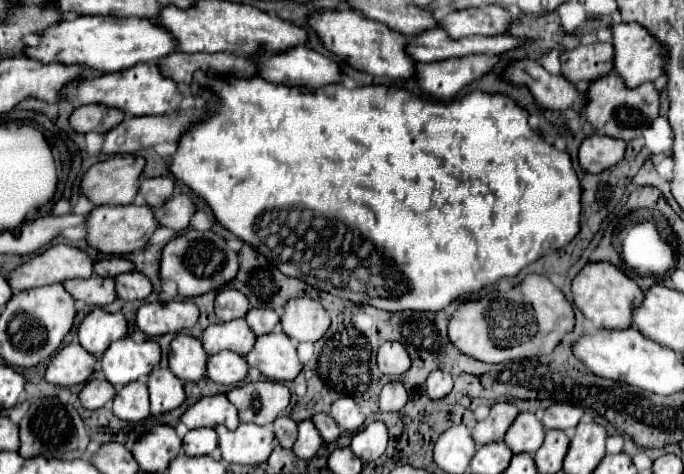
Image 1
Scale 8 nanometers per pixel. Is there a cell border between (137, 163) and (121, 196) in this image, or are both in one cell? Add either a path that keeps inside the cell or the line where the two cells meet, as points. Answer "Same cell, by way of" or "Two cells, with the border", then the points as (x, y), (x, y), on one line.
Same cell, by way of (128, 180)

